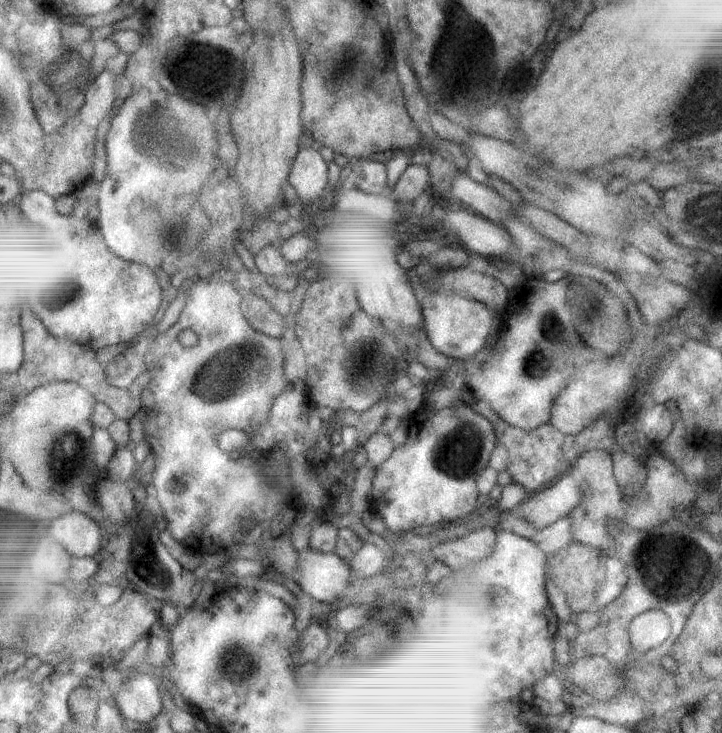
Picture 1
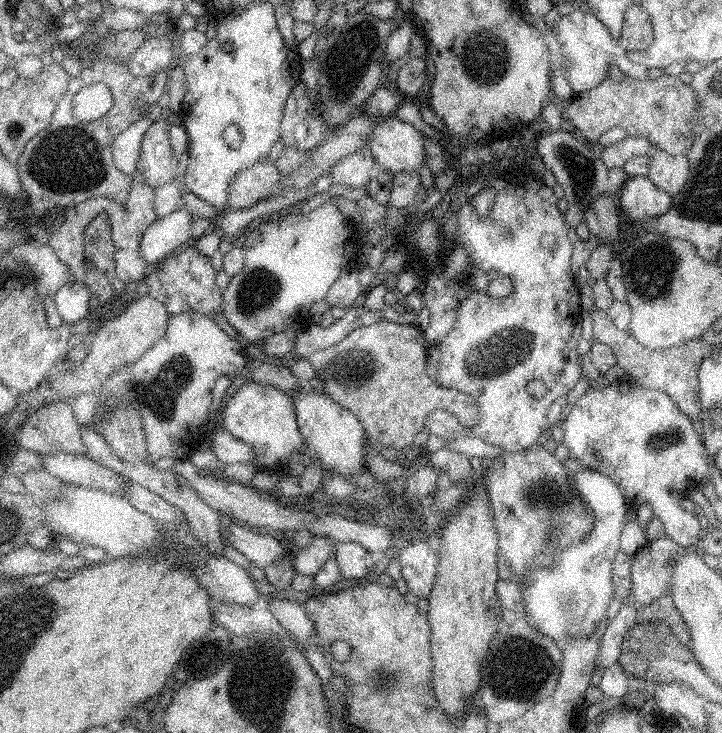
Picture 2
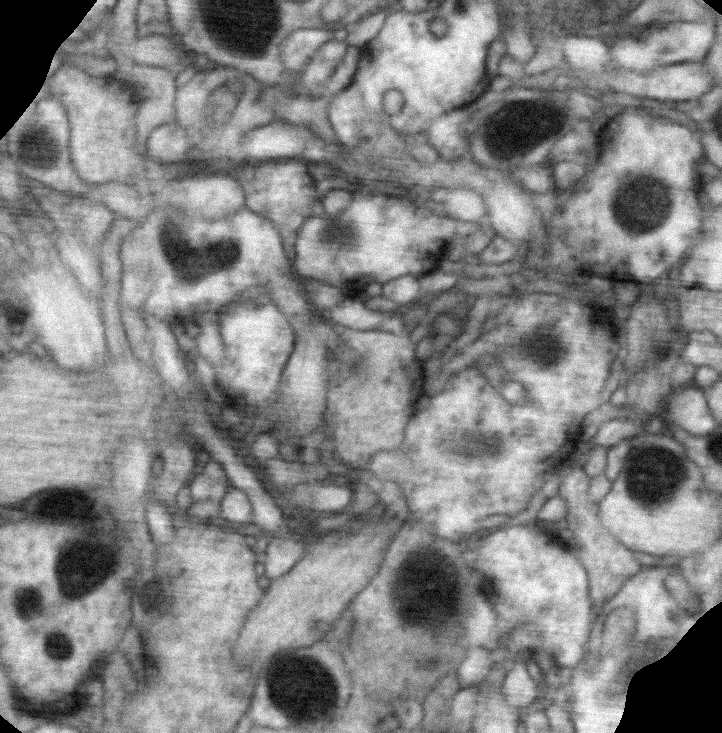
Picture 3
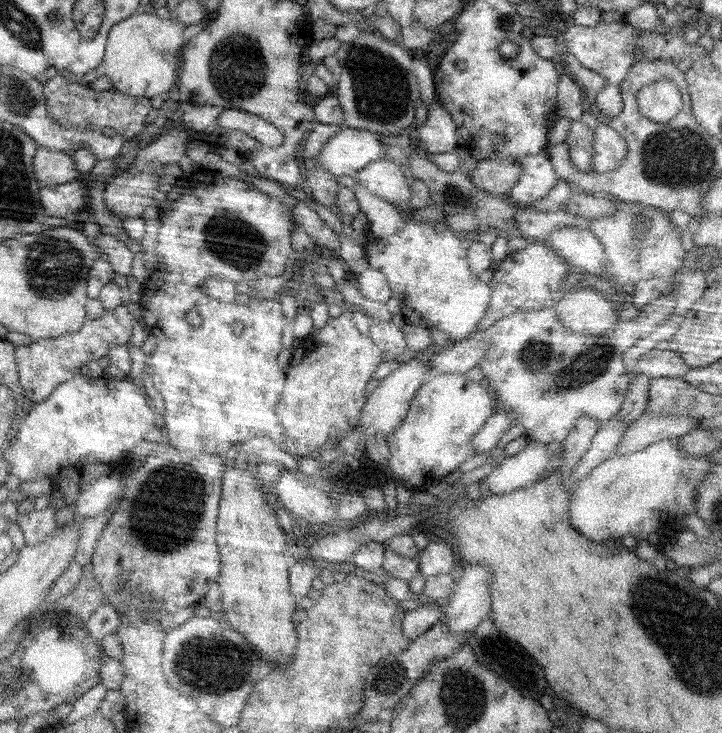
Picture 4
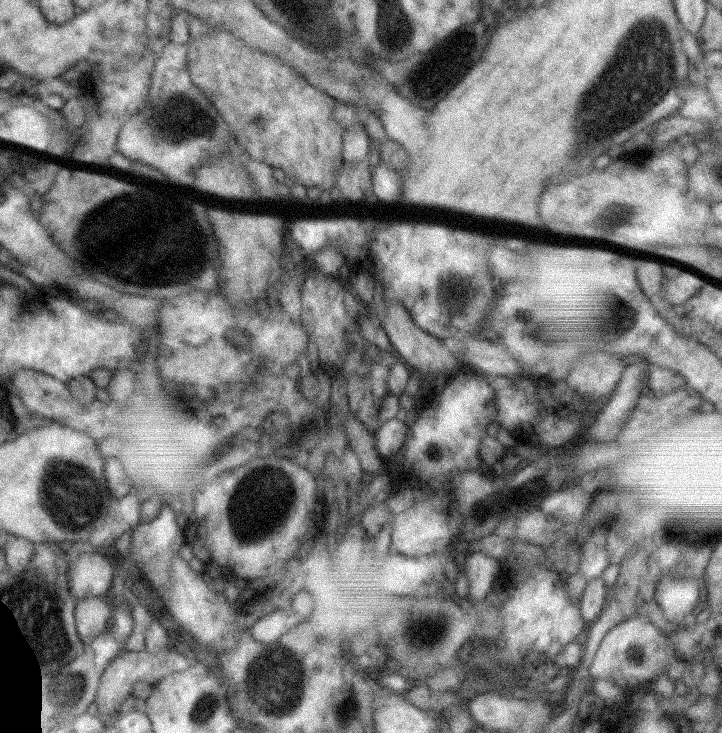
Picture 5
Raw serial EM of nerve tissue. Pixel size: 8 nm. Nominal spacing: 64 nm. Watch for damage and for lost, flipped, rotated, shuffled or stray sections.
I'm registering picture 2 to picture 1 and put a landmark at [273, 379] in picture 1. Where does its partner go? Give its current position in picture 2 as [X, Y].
[455, 347]

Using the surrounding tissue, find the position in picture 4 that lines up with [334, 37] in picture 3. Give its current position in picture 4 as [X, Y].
[591, 123]

